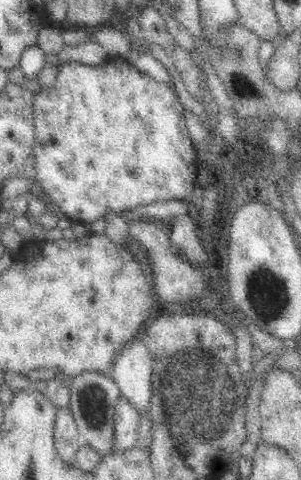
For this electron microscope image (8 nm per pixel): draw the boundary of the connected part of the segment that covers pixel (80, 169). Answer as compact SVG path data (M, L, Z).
M119 57L99 66L58 64L53 86L43 87L34 95L33 119L36 184L72 221L99 227L105 212L123 214L156 202L187 201L194 183L201 180L203 171L195 142L186 128L184 107L176 91Z

